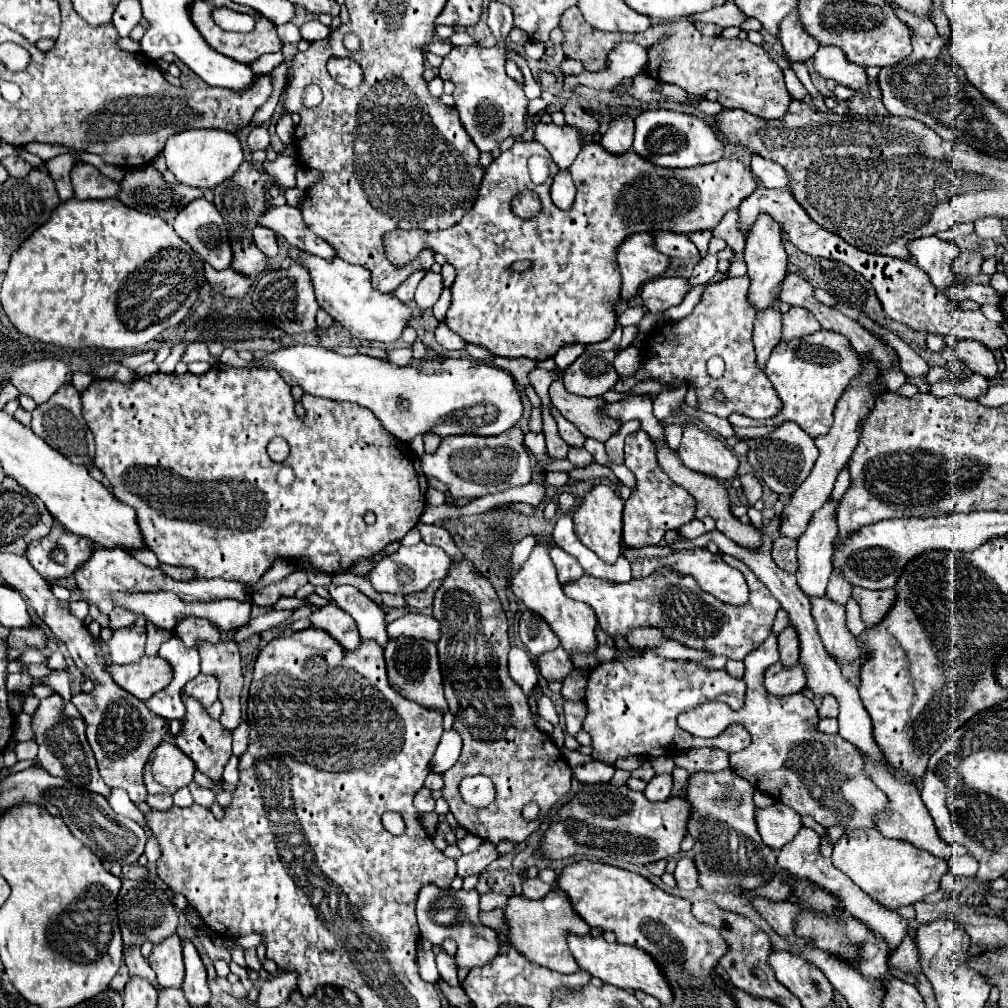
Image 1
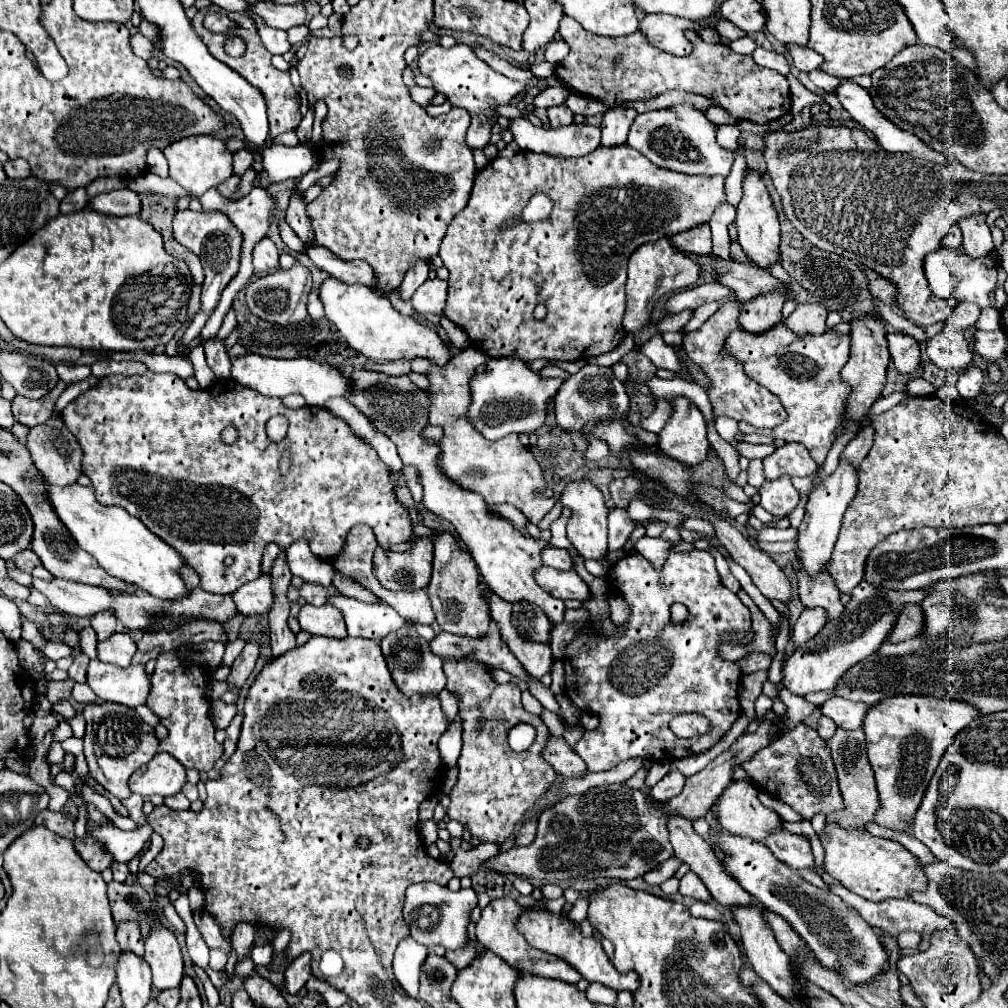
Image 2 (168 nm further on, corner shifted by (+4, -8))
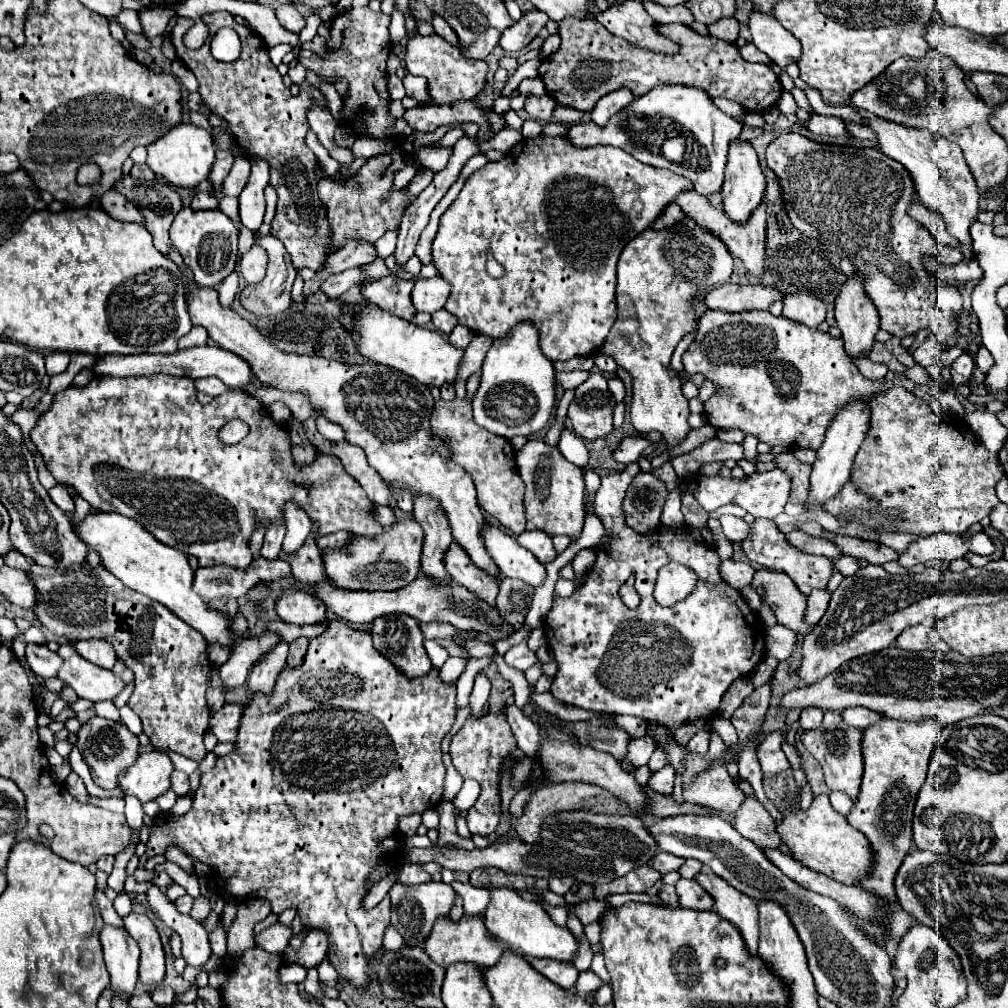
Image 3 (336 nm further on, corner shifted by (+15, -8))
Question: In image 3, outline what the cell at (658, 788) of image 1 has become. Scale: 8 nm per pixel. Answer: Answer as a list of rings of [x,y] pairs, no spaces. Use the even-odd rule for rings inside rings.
[[[665,765],[663,769],[659,769],[657,773],[651,775],[649,779],[649,789],[653,789],[655,793],[661,795],[671,795],[673,793],[673,779],[675,779],[675,771],[671,765]]]

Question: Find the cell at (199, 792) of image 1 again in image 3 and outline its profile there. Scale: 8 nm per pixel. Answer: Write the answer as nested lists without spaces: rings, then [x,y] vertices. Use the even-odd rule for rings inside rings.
[[[173,771],[171,773],[171,789],[177,795],[187,795],[189,793],[189,777],[181,771]]]

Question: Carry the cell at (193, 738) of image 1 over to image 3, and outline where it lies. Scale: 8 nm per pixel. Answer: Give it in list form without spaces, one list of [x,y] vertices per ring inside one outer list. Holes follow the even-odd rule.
[[[83,563],[69,569],[31,565],[29,577],[35,583],[39,595],[35,615],[51,633],[65,635],[71,641],[93,639],[93,637],[105,639],[115,647],[117,659],[127,663],[129,669],[135,673],[135,691],[129,697],[127,705],[141,717],[143,733],[147,733],[151,745],[159,751],[165,753],[175,751],[191,761],[201,763],[207,755],[207,749],[203,745],[203,735],[209,729],[209,717],[211,717],[211,709],[207,707],[205,701],[207,673],[209,673],[205,637],[201,637],[201,633],[197,633],[193,627],[185,625],[177,615],[169,613],[165,605],[119,583],[117,577],[107,573],[103,565],[87,567],[87,563]]]

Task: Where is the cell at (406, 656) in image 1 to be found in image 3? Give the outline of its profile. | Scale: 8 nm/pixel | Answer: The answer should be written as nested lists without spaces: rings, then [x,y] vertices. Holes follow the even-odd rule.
[[[409,615],[379,617],[377,621],[373,621],[371,637],[373,637],[375,649],[383,657],[387,657],[407,679],[417,679],[417,677],[431,673],[433,665],[431,665],[431,659],[427,657],[427,653],[423,649],[423,633],[419,629],[419,623],[413,617],[409,617]]]

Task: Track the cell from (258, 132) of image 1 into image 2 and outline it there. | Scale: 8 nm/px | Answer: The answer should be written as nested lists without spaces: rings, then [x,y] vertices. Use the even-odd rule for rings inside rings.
[[[242,149],[242,151],[236,151],[234,153],[234,175],[242,175],[250,165],[252,165],[252,161],[254,161],[254,157],[252,157],[252,153],[250,151],[246,151],[246,149]]]

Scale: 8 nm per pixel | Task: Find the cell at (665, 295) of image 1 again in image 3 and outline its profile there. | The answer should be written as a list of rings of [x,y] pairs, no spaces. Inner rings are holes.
[[[725,283],[703,295],[703,303],[709,309],[721,309],[729,313],[751,311],[751,309],[769,309],[773,301],[781,299],[781,293],[765,285],[737,285]]]

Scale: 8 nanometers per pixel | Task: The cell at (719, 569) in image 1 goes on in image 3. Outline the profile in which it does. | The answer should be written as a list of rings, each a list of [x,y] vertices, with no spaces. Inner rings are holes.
[[[629,463],[625,471],[611,473],[601,479],[601,487],[595,495],[595,511],[605,529],[613,533],[613,539],[595,547],[597,561],[587,573],[585,583],[567,599],[555,597],[553,607],[547,613],[545,637],[557,661],[557,673],[551,685],[551,693],[561,703],[569,703],[589,711],[609,711],[617,715],[641,717],[647,723],[659,723],[669,733],[675,733],[689,721],[711,719],[719,715],[721,697],[727,687],[737,677],[749,675],[765,655],[763,625],[759,623],[759,617],[749,609],[743,595],[721,579],[717,571],[719,555],[713,547],[695,541],[683,527],[659,529],[651,535],[649,541],[643,543],[643,535],[625,525],[621,501],[631,479],[639,471],[641,469],[637,463]],[[671,561],[697,571],[699,581],[697,589],[693,589],[693,593],[689,593],[685,601],[679,601],[673,607],[661,607],[653,599],[655,579],[663,563]],[[627,579],[633,579],[635,589],[641,595],[641,603],[637,609],[627,609],[617,593]]]

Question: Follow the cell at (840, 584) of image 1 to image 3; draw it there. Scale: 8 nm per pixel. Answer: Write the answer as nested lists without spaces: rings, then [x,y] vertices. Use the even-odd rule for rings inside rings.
[[[891,387],[883,393],[877,393],[871,401],[871,427],[865,435],[863,445],[859,447],[851,471],[851,483],[877,503],[877,513],[857,511],[857,515],[853,515],[849,521],[859,521],[877,535],[931,535],[937,531],[963,533],[971,525],[989,517],[991,509],[1001,503],[995,493],[997,481],[1001,477],[1005,477],[1005,473],[1001,473],[1001,461],[997,461],[997,453],[987,451],[985,445],[969,433],[969,425],[963,419],[941,417],[921,397],[903,387]],[[885,511],[899,511],[899,515],[895,519],[889,519]]]

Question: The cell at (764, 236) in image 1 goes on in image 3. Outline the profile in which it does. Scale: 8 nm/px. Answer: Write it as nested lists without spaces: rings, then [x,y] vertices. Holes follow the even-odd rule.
[[[733,141],[729,145],[729,157],[727,157],[727,167],[725,167],[725,183],[721,187],[721,197],[723,197],[723,211],[735,225],[743,225],[745,219],[751,217],[753,209],[761,205],[765,193],[765,177],[757,161],[757,153],[749,145],[749,141]]]

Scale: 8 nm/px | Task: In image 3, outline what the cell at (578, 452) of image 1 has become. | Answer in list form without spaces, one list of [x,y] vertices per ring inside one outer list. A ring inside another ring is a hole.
[[[591,373],[587,381],[575,387],[575,397],[569,405],[569,421],[573,431],[583,439],[599,439],[613,429],[615,397],[607,389],[607,377]]]

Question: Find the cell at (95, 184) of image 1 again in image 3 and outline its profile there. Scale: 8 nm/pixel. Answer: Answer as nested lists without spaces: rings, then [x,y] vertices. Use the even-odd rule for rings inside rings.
[[[115,189],[107,191],[105,195],[101,195],[99,205],[105,213],[109,213],[113,219],[117,221],[133,221],[133,223],[143,223],[143,215],[139,213],[139,209],[127,201],[121,193],[117,193]]]

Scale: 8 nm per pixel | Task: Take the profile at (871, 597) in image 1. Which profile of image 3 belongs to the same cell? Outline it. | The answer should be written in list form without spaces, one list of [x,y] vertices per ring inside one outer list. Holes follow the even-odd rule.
[[[925,621],[921,625],[913,625],[909,629],[903,629],[901,635],[895,639],[897,647],[909,649],[909,651],[931,649],[937,653],[947,653],[949,647],[945,641],[941,641],[941,637],[933,629],[933,625],[935,625],[935,621]]]

